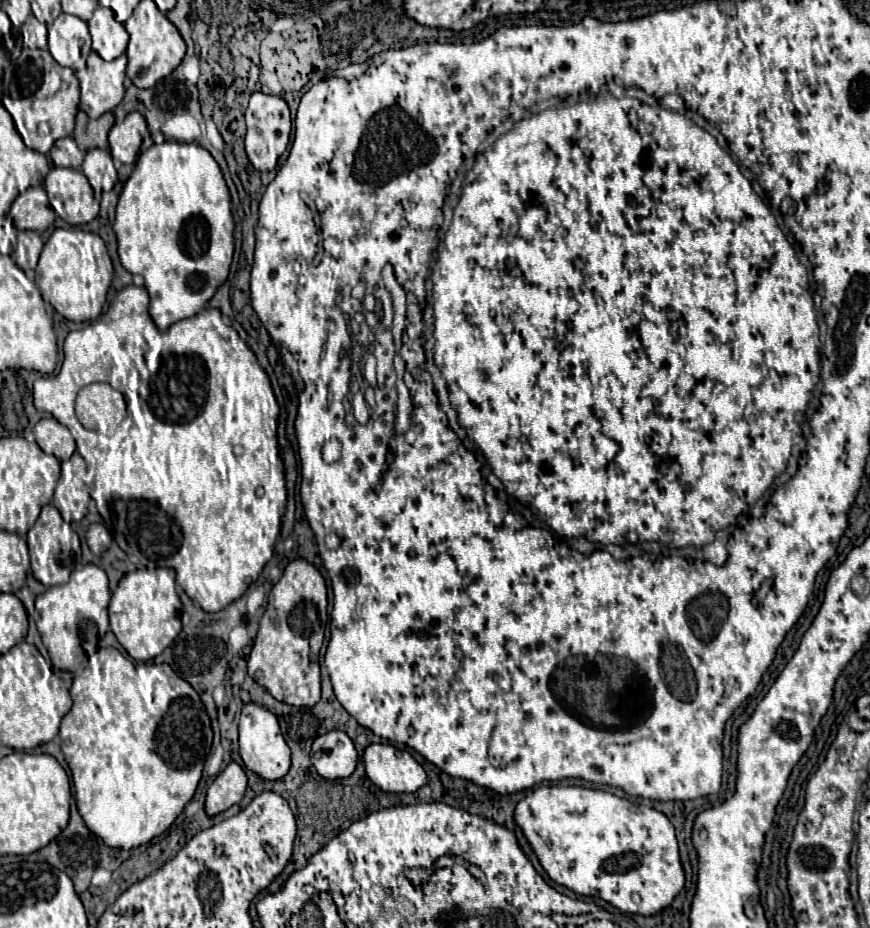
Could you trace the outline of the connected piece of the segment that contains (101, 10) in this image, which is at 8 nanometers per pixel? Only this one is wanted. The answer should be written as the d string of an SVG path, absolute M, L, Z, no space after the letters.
M98 7L88 21L90 35L92 35L92 49L104 59L112 61L126 53L128 45L128 31L124 29L122 23L114 19L114 11L106 7Z

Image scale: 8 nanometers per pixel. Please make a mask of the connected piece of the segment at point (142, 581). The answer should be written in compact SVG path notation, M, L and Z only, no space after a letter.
M136 569L122 577L108 607L110 629L118 643L136 661L148 661L158 657L180 633L180 611L182 603L176 593L174 569Z

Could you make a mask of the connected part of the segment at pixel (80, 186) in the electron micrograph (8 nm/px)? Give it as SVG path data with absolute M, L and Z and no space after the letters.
M52 167L44 181L52 209L70 225L90 223L98 215L98 205L94 201L94 191L76 169Z

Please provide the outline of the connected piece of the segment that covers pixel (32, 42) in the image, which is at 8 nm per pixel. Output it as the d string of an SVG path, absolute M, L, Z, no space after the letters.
M33 15L29 16L21 27L23 46L30 49L46 49L48 30L47 26L39 22Z

